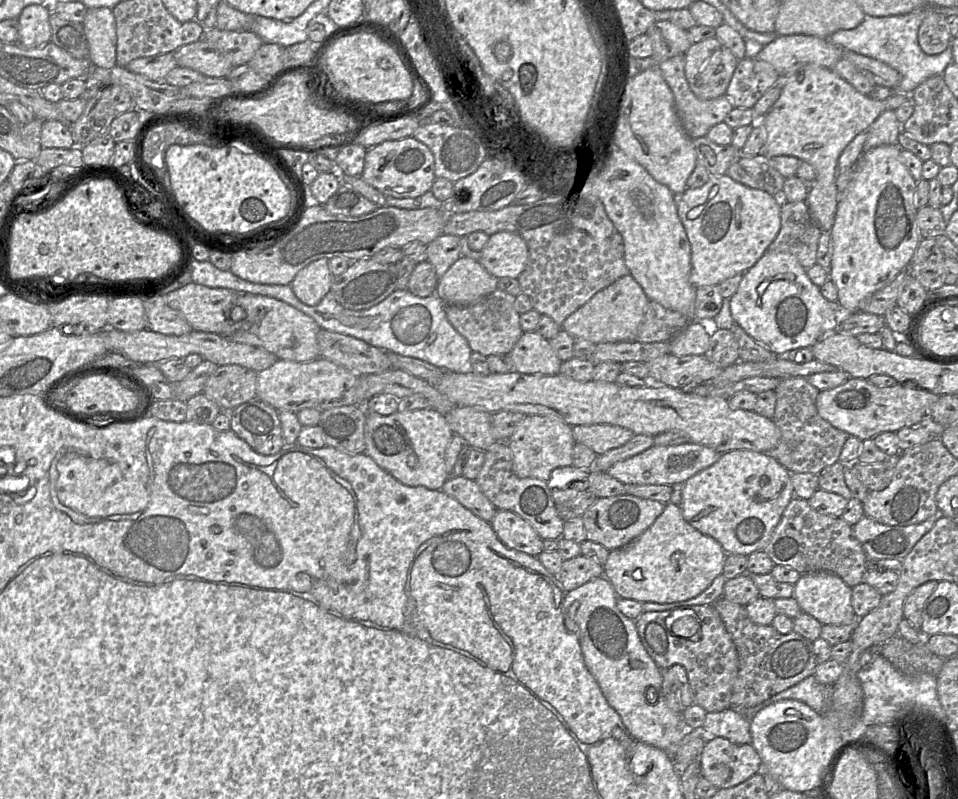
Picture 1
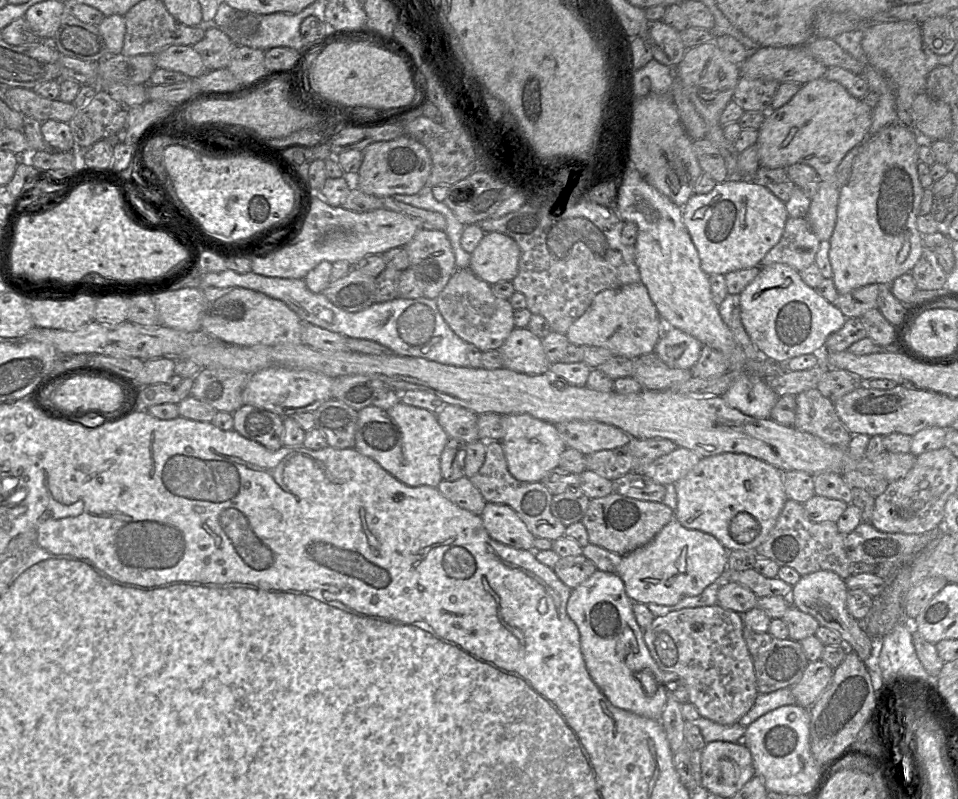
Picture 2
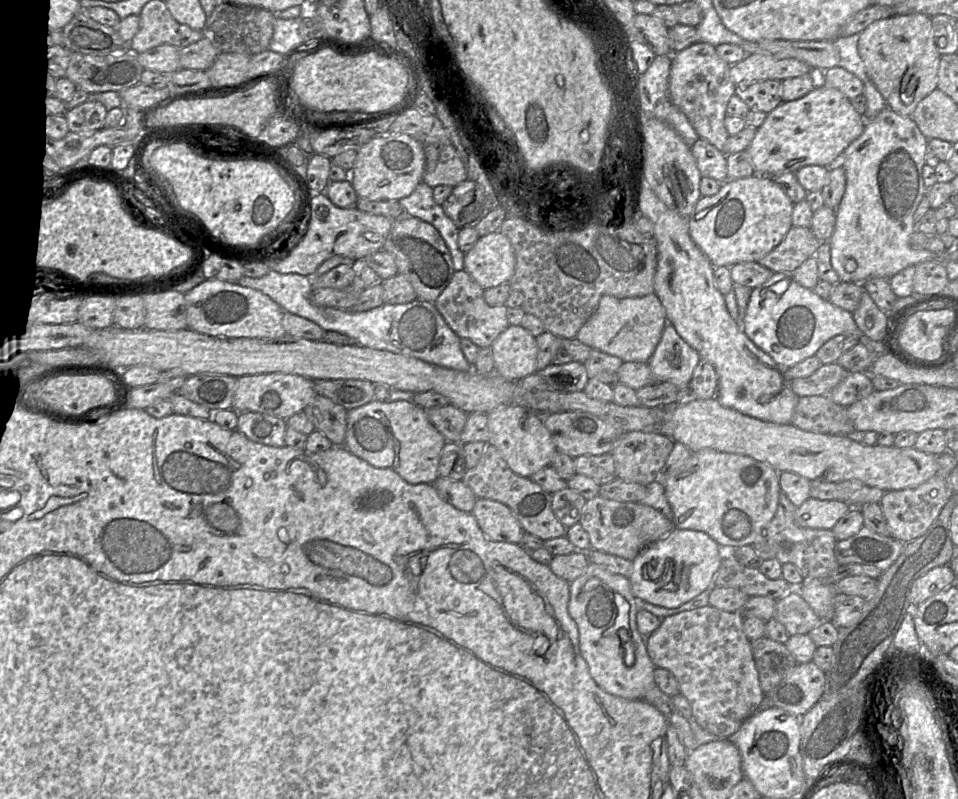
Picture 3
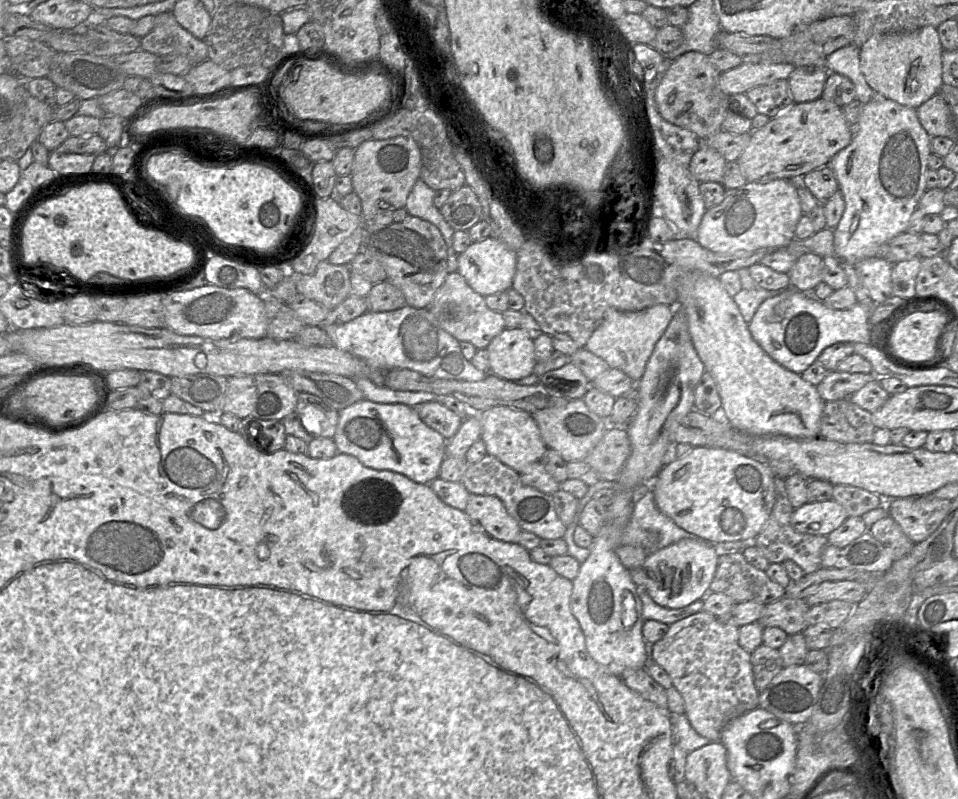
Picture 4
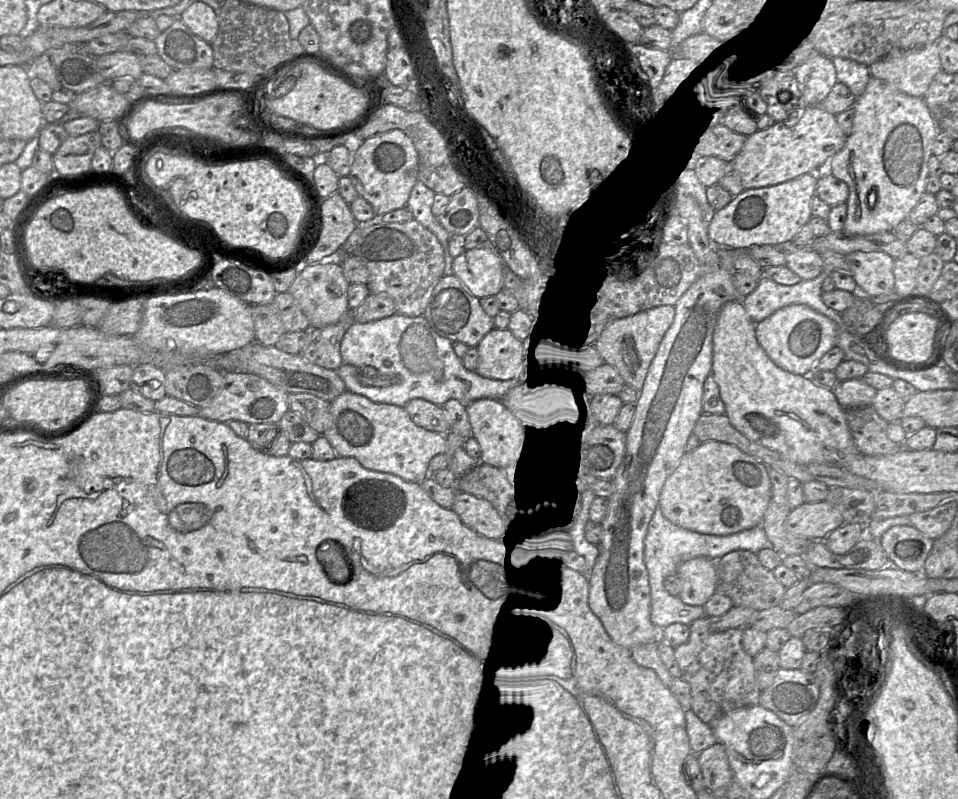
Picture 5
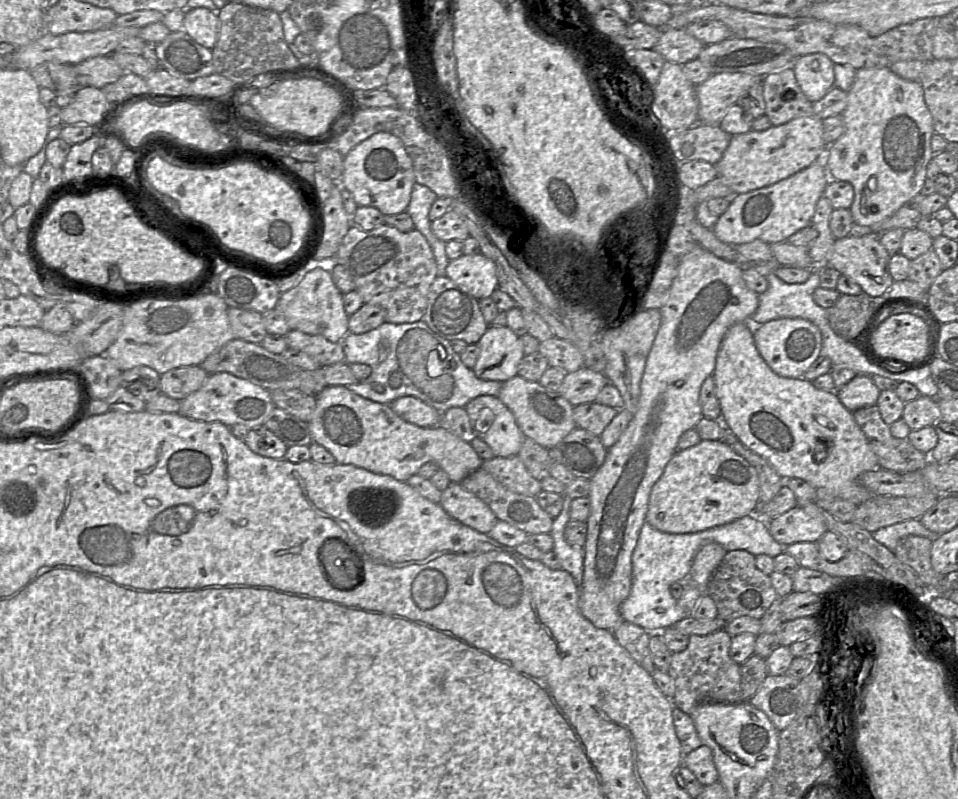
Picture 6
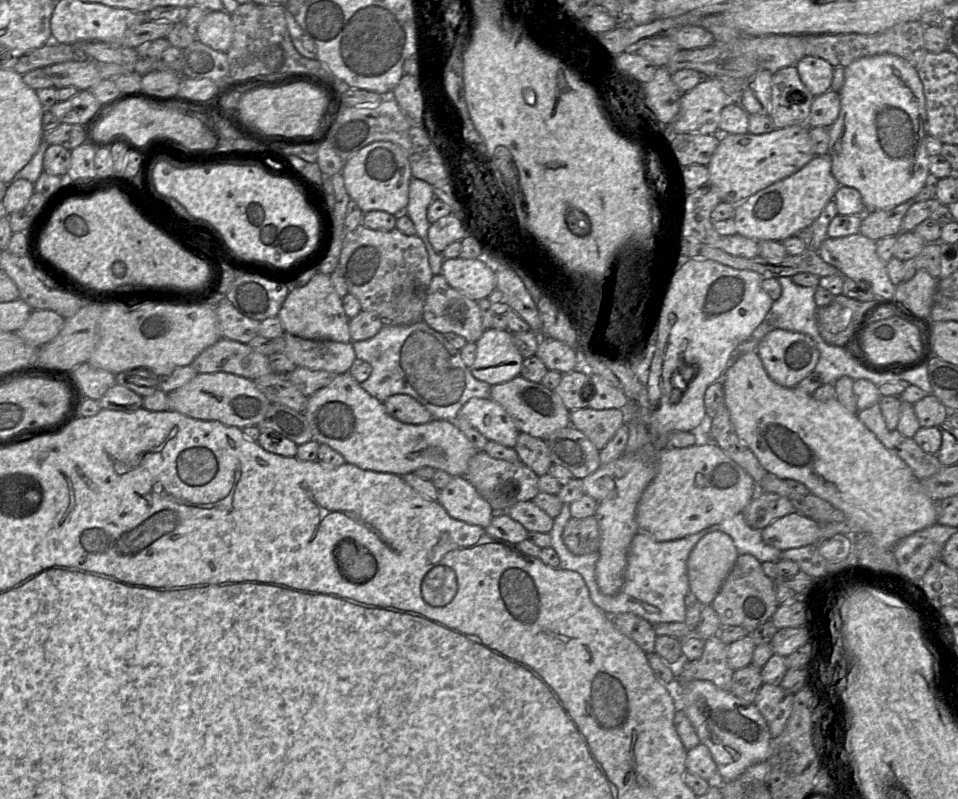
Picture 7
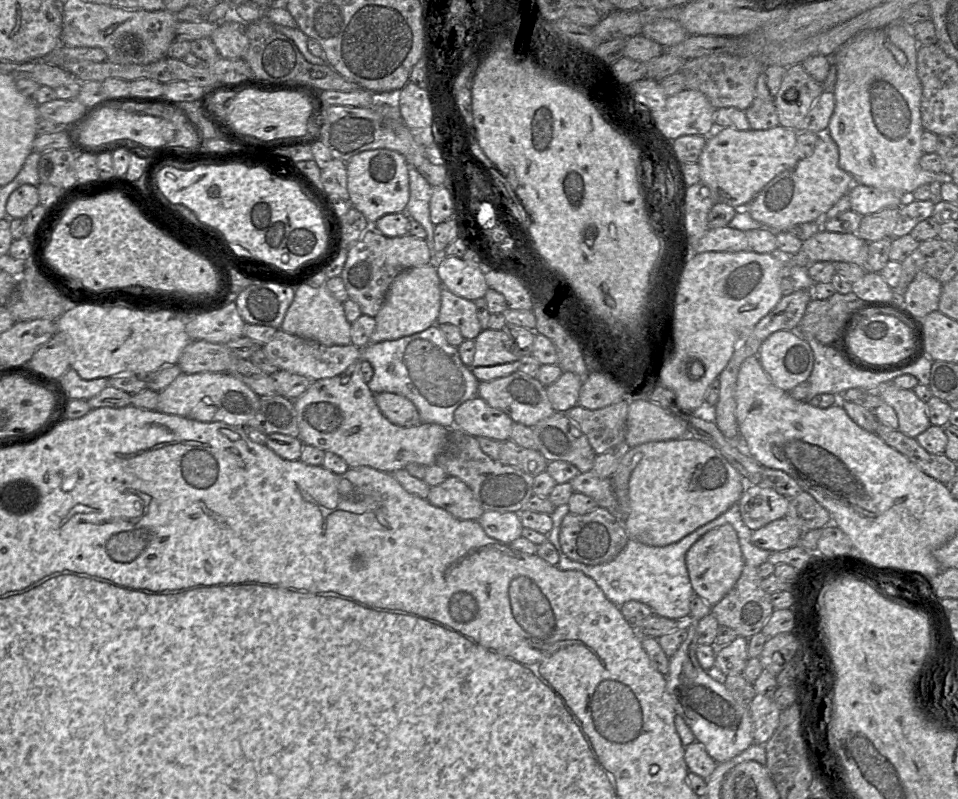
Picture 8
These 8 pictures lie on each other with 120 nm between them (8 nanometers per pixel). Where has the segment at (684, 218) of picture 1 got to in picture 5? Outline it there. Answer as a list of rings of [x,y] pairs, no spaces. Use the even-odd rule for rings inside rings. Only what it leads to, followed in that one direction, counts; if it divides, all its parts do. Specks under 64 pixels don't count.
[[[805,173],[777,185],[743,190],[734,196],[729,204],[709,216],[707,233],[710,240],[720,248],[730,249],[750,249],[752,246],[791,242],[794,235],[812,216],[810,201],[816,193],[817,180],[817,174]]]

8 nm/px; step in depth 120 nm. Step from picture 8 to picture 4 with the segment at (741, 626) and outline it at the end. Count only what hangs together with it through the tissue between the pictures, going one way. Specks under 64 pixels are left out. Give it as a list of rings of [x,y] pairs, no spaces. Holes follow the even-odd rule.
[[[728,553],[718,558],[710,592],[726,594],[736,603],[753,601],[768,605],[784,597],[786,588],[747,562],[742,553]]]

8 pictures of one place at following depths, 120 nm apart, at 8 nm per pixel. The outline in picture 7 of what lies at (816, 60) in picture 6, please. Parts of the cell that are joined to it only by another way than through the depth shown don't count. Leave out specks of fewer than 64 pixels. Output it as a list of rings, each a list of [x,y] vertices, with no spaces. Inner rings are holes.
[[[805,56],[795,66],[802,83],[814,96],[830,90],[834,66],[829,62],[819,57]]]

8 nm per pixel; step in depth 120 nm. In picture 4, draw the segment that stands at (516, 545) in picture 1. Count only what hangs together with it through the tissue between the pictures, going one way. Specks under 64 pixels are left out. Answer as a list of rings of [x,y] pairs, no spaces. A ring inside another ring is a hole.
[[[470,494],[464,512],[475,525],[492,538],[518,543],[522,529],[496,496]]]

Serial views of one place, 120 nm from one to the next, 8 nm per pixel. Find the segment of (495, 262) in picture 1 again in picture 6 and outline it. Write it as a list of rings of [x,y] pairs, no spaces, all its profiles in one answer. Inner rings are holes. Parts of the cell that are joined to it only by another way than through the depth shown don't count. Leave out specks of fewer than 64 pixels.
[[[482,254],[462,255],[449,260],[446,277],[478,300],[490,298],[498,288],[495,264]]]

